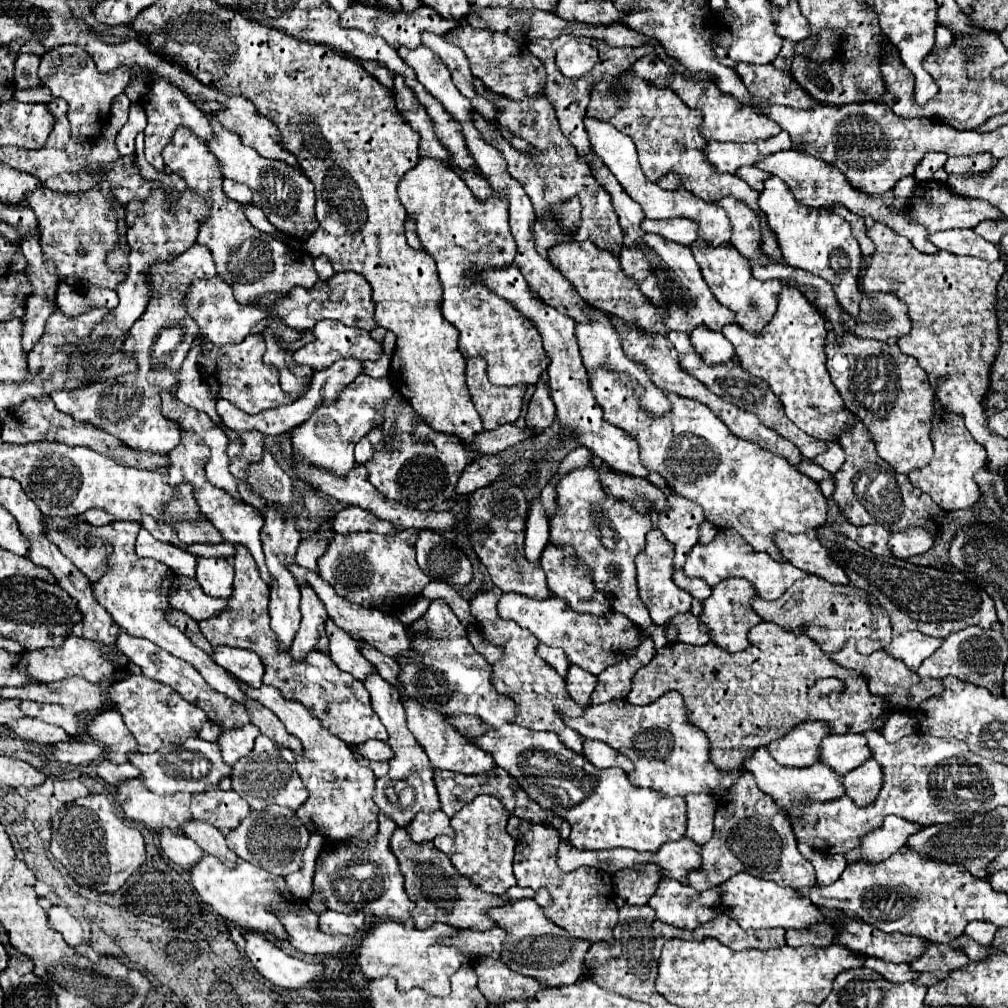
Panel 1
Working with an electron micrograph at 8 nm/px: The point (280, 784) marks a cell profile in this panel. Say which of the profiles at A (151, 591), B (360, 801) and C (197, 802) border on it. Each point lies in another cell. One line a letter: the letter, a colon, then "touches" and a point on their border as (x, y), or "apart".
A: touches (277, 743)
B: touches (302, 782)
C: touches (243, 798)

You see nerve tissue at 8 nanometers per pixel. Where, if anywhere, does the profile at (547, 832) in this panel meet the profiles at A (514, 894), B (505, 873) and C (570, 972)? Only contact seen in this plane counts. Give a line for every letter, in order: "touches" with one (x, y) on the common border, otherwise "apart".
A: touches (528, 887)
B: touches (514, 849)
C: touches (563, 927)

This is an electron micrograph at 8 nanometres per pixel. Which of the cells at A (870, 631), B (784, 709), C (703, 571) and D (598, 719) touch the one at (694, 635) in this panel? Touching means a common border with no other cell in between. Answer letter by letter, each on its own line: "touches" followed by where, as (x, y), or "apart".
A: apart
B: touches (692, 644)
C: apart
D: apart

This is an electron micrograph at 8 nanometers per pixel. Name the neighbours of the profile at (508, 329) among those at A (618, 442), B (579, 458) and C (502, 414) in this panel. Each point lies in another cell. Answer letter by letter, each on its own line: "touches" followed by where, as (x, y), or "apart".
A: touches (515, 308)
B: apart
C: touches (487, 375)

